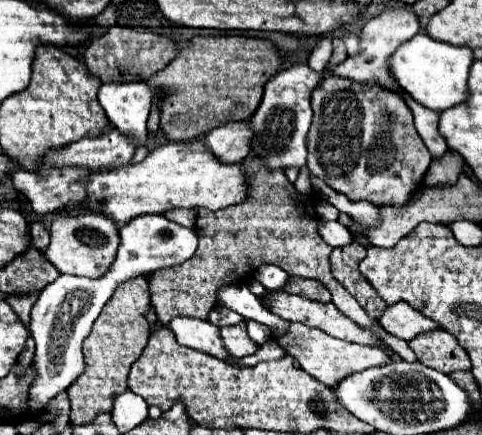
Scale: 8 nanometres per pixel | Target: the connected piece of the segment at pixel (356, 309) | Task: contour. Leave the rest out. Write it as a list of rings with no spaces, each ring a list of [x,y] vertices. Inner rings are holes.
[[[246,158],[240,162],[242,164],[242,174],[246,178],[246,198],[240,204],[222,208],[222,210],[206,210],[206,208],[198,208],[198,218],[196,218],[196,234],[198,234],[198,250],[196,254],[186,260],[180,266],[172,266],[172,268],[164,268],[160,272],[154,272],[154,276],[150,278],[150,300],[152,300],[152,308],[156,310],[156,316],[162,324],[168,324],[168,320],[172,320],[174,316],[192,316],[192,318],[206,318],[208,312],[216,306],[216,290],[224,284],[240,284],[246,278],[250,278],[254,274],[254,270],[262,264],[274,264],[280,266],[282,270],[286,270],[290,276],[300,276],[300,278],[312,278],[322,282],[330,294],[332,294],[332,304],[344,314],[348,316],[354,324],[358,324],[360,328],[372,330],[372,334],[376,334],[380,338],[380,342],[384,346],[388,346],[390,350],[394,350],[394,354],[406,362],[416,362],[416,354],[408,348],[408,342],[384,332],[384,328],[374,322],[366,310],[356,302],[356,298],[352,298],[352,294],[348,294],[348,290],[338,284],[338,280],[332,276],[330,272],[330,252],[332,248],[320,238],[318,230],[316,230],[316,222],[318,218],[312,216],[306,210],[304,200],[296,198],[300,196],[294,188],[294,184],[288,182],[288,178],[284,176],[282,170],[266,170],[262,168],[262,162],[256,158]]]

